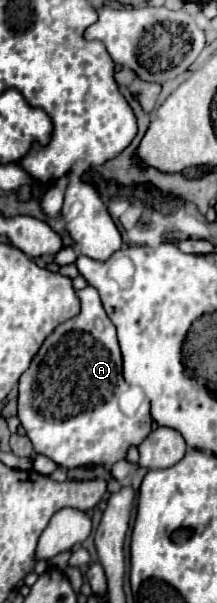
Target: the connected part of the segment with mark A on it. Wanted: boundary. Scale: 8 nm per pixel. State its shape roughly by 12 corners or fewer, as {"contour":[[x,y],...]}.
{"contour":[[94,287],[42,343],[18,419],[58,467],[110,467],[150,433]]}

